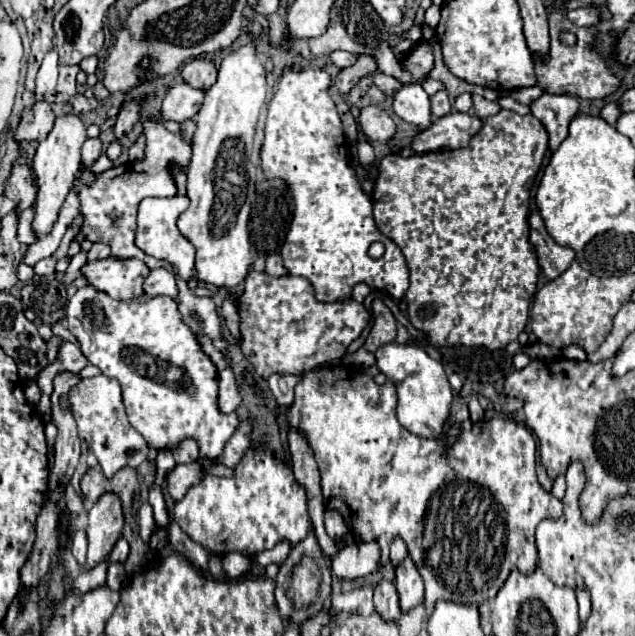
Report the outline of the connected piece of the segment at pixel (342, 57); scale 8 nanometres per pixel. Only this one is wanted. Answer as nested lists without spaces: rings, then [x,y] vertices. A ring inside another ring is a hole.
[[[332,51],[332,53],[328,55],[328,59],[330,59],[332,65],[336,65],[336,67],[340,67],[340,69],[350,67],[350,65],[356,61],[356,57],[354,57],[352,53],[348,53],[348,51]]]

